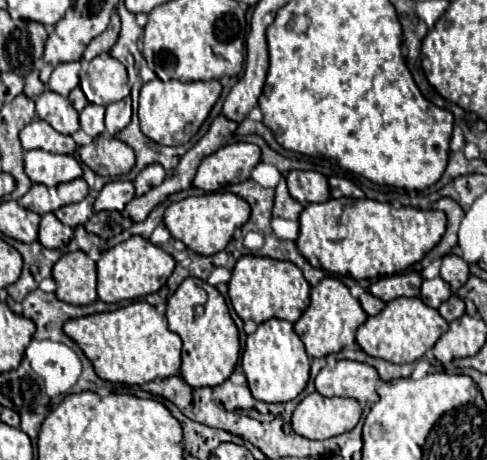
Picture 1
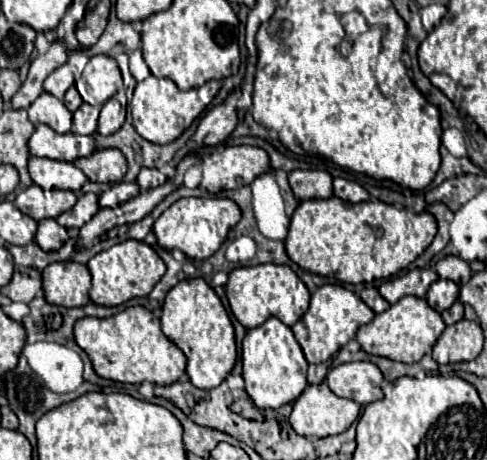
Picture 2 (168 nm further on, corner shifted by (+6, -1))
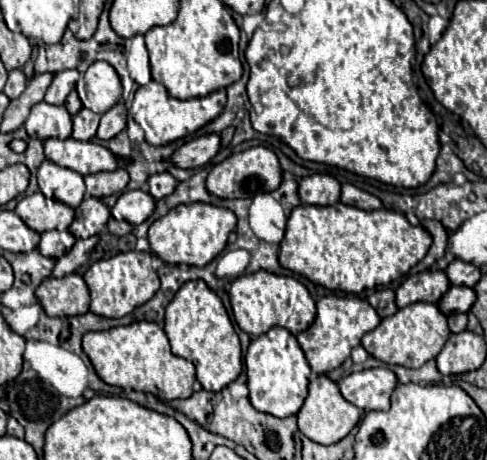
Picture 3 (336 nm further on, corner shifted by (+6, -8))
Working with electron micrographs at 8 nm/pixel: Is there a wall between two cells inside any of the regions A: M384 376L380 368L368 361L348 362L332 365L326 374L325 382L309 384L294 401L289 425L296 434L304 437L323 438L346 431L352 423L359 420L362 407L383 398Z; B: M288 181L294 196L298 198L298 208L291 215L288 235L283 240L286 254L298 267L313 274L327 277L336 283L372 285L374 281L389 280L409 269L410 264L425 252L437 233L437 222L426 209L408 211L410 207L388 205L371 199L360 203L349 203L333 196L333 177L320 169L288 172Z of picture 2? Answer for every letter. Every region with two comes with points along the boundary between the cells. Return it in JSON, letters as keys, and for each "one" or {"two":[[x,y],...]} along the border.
{"A":{"two":[[324,382],[336,394],[351,398],[361,407]]},"B":{"two":[[333,196],[327,198],[307,198],[299,202]]}}

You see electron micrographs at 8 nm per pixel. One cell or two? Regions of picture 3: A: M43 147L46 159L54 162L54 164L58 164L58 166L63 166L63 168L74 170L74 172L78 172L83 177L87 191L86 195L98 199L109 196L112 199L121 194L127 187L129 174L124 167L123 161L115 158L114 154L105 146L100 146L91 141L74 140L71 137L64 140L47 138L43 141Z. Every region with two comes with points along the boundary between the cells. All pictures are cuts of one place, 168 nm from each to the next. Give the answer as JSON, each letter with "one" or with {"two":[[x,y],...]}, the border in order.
{"A":{"two":[[123,166],[95,173],[87,173],[83,177]]}}

